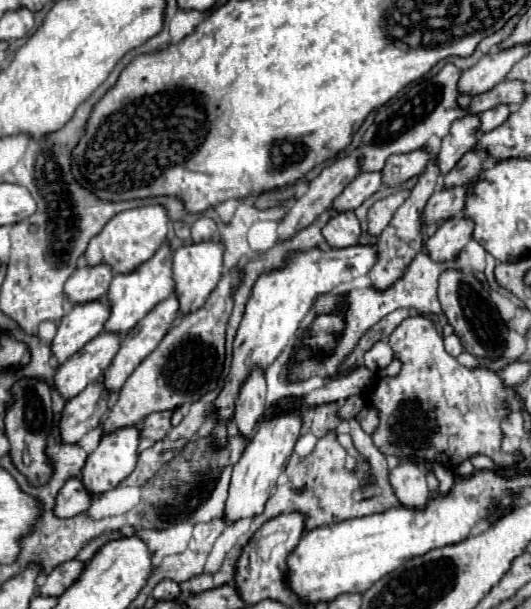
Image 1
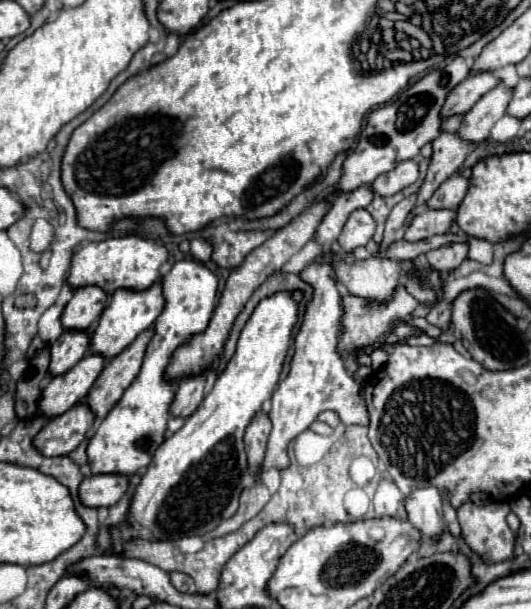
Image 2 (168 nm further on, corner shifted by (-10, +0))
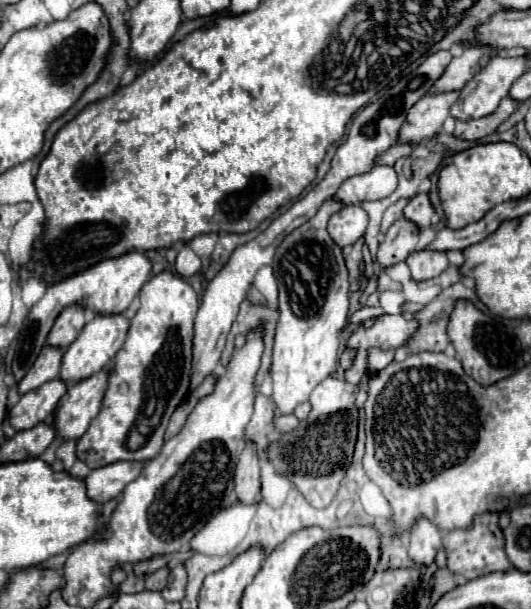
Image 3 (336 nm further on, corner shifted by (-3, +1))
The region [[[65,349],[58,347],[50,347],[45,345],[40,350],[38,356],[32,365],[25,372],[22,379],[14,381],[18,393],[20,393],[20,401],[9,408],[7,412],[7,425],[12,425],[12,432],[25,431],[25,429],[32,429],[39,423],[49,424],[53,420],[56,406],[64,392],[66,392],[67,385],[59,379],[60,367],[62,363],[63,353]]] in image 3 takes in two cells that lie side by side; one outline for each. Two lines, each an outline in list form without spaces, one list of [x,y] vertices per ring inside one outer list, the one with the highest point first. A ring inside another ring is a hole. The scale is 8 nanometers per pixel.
[[[45,345],[22,379],[14,381],[20,395],[44,386],[44,383],[59,378],[60,367],[65,349]]]
[[[56,378],[44,383],[44,386],[36,390],[21,395],[20,401],[7,412],[7,425],[9,426],[9,423],[12,425],[11,431],[25,431],[39,423],[49,424],[53,420],[56,406],[66,389],[67,385],[61,379]]]

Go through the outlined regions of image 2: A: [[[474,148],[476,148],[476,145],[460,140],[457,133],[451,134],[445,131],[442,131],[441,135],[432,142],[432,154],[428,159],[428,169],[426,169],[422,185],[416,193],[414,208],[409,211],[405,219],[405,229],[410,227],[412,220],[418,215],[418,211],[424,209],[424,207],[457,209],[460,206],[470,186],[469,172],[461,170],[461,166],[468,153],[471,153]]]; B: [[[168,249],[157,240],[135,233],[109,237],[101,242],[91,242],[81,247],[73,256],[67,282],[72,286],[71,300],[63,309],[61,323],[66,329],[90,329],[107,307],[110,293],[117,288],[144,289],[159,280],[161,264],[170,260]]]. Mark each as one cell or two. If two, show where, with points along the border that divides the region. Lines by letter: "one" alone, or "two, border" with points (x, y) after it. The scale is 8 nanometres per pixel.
A: two, border (460, 170), (452, 174), (434, 192), (427, 200), (427, 206)
B: two, border (74, 291), (82, 285), (93, 284), (102, 287), (109, 293)

